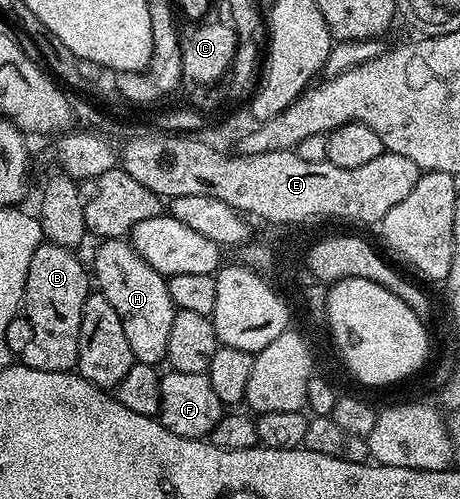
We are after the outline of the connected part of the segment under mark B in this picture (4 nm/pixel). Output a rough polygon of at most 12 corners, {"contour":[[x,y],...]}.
{"contour":[[43,243],[27,267],[19,357],[76,370],[91,273],[72,248]]}

